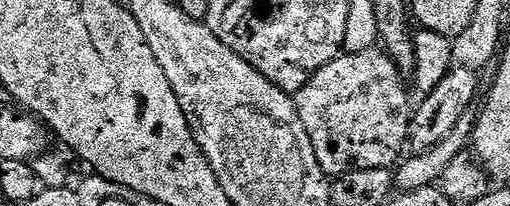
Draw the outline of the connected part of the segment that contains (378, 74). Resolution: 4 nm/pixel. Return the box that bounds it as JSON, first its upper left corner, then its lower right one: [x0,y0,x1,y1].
[295,46,411,178]

